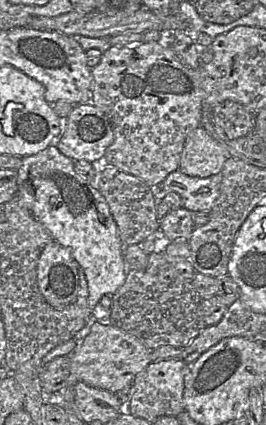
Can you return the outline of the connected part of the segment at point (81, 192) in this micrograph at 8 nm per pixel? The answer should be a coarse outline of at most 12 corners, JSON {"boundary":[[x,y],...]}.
{"boundary":[[56,145],[23,157],[16,197],[71,251],[88,308],[123,285],[116,222]]}

